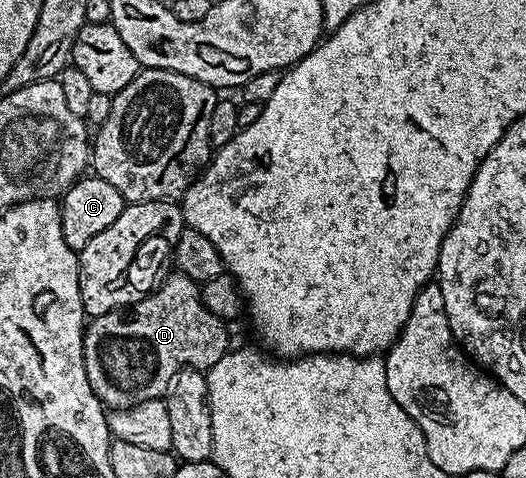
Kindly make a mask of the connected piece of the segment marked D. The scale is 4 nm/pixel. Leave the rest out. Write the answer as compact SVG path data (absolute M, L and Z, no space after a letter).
M175 270L172 273L168 280L166 277L136 304L115 308L112 312L94 317L86 325L83 334L83 365L89 386L93 386L93 394L108 409L132 408L141 402L162 400L171 391L171 383L181 369L212 368L228 352L225 323L217 318L217 314L209 314L209 310L205 310L205 302L201 302L199 293L200 285L190 280L184 272Z

